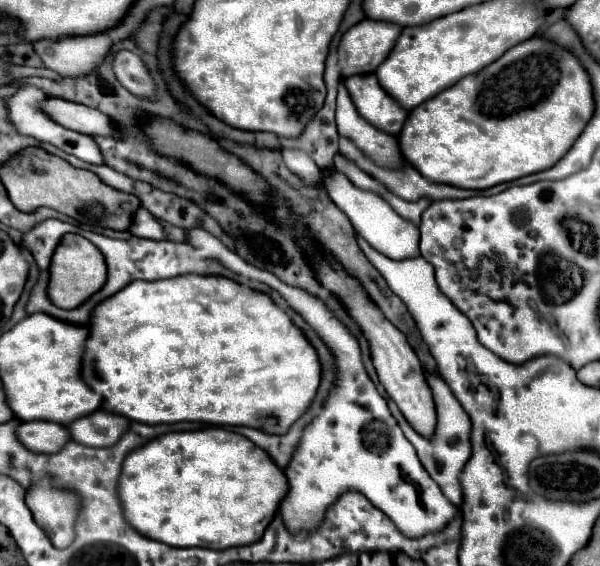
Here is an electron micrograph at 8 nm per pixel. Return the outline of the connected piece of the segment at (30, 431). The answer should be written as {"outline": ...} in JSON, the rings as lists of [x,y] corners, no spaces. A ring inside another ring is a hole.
{"outline":[[[47,420],[23,422],[17,428],[17,436],[29,450],[43,452],[43,454],[59,452],[71,440],[67,426],[57,422],[47,422]]]}

